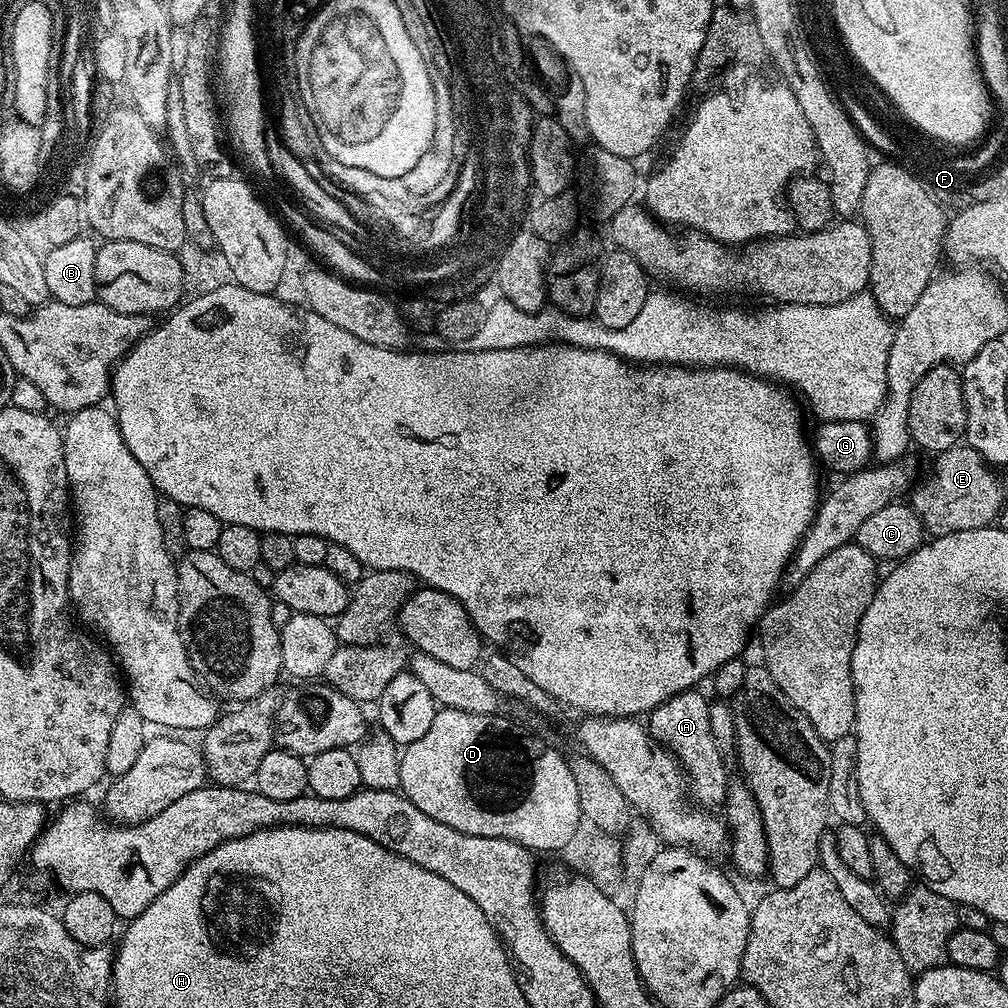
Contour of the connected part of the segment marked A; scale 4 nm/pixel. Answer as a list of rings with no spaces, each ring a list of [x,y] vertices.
[[[689,690],[662,702],[646,716],[646,727],[652,739],[675,756],[684,769],[691,799],[704,810],[715,809],[712,808],[715,804],[720,806],[727,801],[730,783],[728,770],[724,766],[726,758],[718,750],[718,744],[714,742],[714,734],[710,730],[709,703],[709,697],[704,697],[700,690]]]

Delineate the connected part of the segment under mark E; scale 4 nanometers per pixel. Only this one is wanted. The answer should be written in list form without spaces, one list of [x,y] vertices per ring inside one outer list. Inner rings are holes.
[[[961,442],[956,447],[939,453],[933,460],[936,461],[933,462],[928,477],[921,484],[919,481],[910,492],[910,497],[912,496],[910,506],[914,510],[914,514],[918,514],[925,533],[929,537],[935,538],[946,534],[958,534],[962,530],[978,530],[995,525],[1000,513],[1006,508],[1004,484],[996,477],[997,469],[986,463],[978,454],[978,450],[974,450],[966,442]]]

